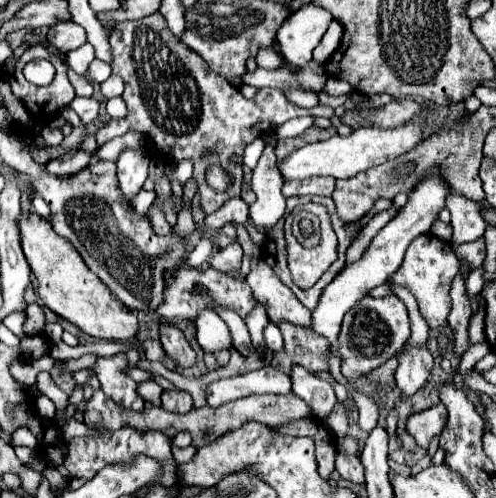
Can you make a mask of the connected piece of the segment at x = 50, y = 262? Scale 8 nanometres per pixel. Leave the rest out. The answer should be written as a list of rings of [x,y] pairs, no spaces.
[[[20,213],[18,219],[20,227],[20,241],[22,251],[28,259],[28,265],[32,267],[36,281],[38,281],[38,295],[42,305],[52,309],[62,319],[74,323],[80,327],[86,335],[96,339],[130,339],[138,331],[138,319],[136,315],[118,301],[86,265],[82,265],[82,259],[78,253],[74,253],[74,247],[64,239],[58,237],[46,219],[42,219],[38,213]]]

